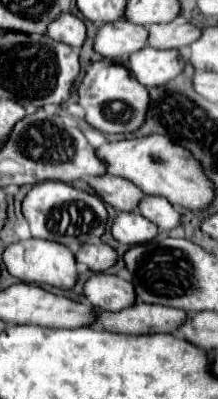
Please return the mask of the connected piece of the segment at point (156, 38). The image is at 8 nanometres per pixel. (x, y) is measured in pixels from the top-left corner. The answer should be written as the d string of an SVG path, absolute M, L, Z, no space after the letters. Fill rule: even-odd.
M188 21L150 25L148 31L150 31L150 47L154 49L184 49L202 35L202 31Z

